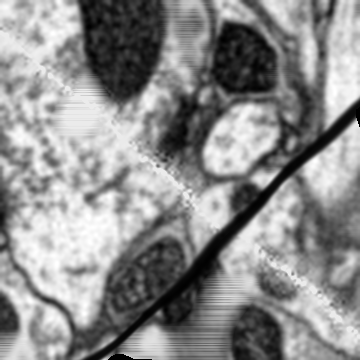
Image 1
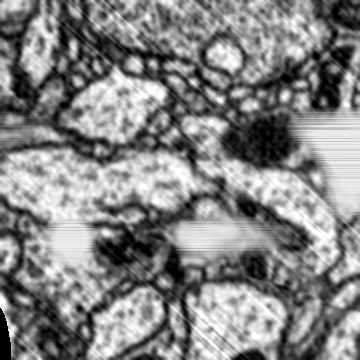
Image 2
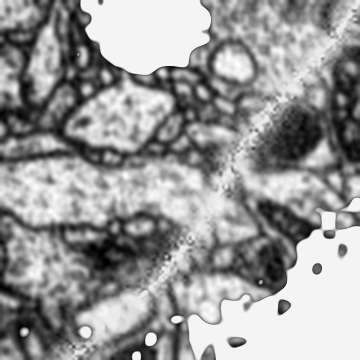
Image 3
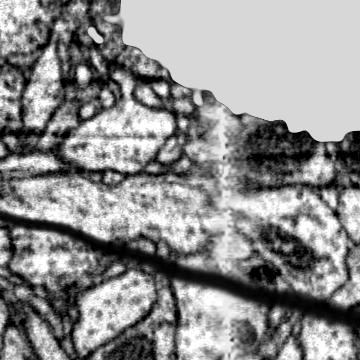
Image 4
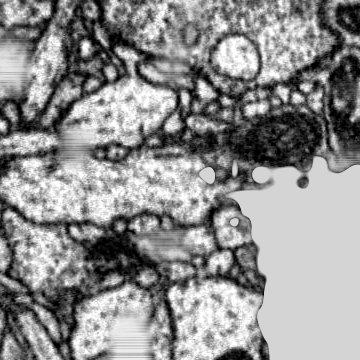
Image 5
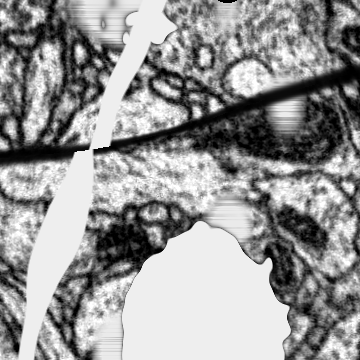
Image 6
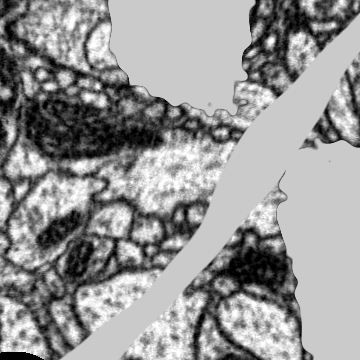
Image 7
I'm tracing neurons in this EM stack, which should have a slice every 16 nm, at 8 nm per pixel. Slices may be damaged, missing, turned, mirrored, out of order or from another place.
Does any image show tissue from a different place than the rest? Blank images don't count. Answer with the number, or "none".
1

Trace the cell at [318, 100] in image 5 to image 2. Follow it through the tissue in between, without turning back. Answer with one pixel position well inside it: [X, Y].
[302, 102]

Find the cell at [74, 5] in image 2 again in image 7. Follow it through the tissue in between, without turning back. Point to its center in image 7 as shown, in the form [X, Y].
[266, 6]

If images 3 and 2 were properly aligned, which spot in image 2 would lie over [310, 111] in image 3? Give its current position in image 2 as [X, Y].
[294, 112]

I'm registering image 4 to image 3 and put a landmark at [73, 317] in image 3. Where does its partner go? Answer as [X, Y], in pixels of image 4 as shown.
[79, 301]

